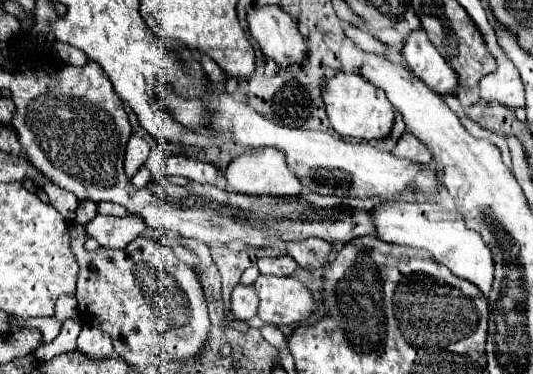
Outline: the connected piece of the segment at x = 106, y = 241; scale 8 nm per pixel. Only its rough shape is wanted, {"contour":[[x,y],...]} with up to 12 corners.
{"contour":[[99,214],[85,226],[103,248],[125,248],[145,228],[137,216]]}

